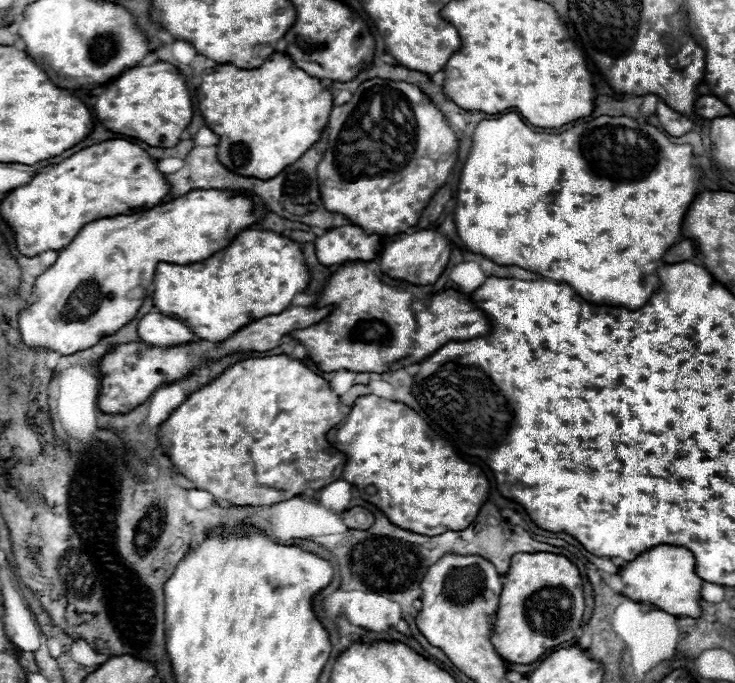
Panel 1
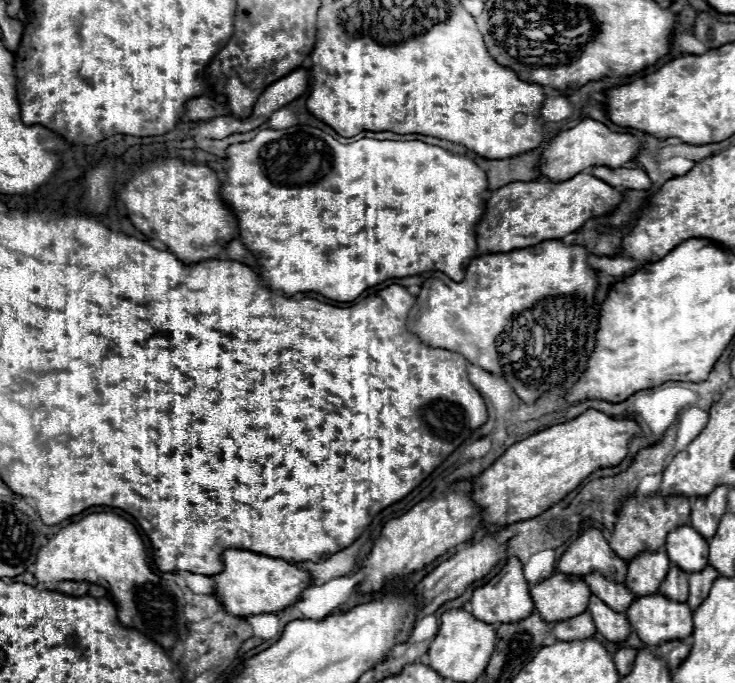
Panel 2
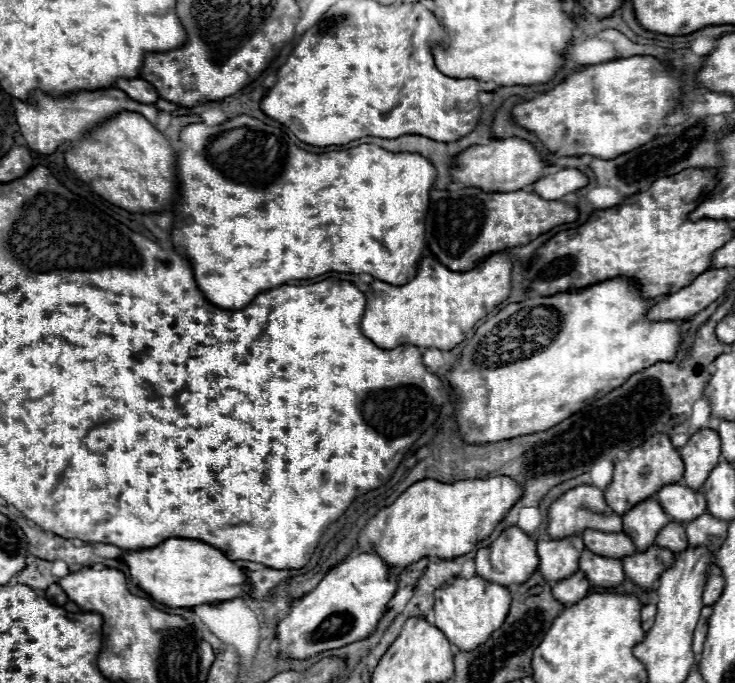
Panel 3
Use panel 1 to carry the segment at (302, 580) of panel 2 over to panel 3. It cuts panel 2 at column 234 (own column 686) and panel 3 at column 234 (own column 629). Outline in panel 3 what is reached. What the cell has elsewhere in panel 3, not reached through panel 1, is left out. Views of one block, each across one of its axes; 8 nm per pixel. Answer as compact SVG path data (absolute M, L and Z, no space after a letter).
M168 538L152 548L126 550L122 562L128 566L134 586L170 608L192 608L208 600L232 600L248 592L244 570L228 560L224 552L200 540Z

